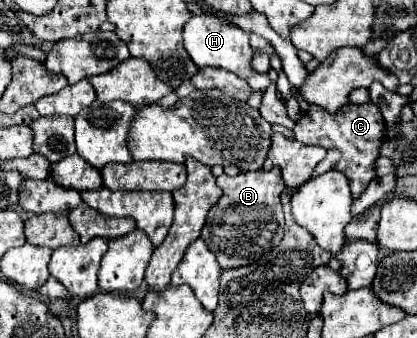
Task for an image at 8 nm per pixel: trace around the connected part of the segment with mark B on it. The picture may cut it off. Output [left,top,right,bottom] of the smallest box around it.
[201,170,285,270]

